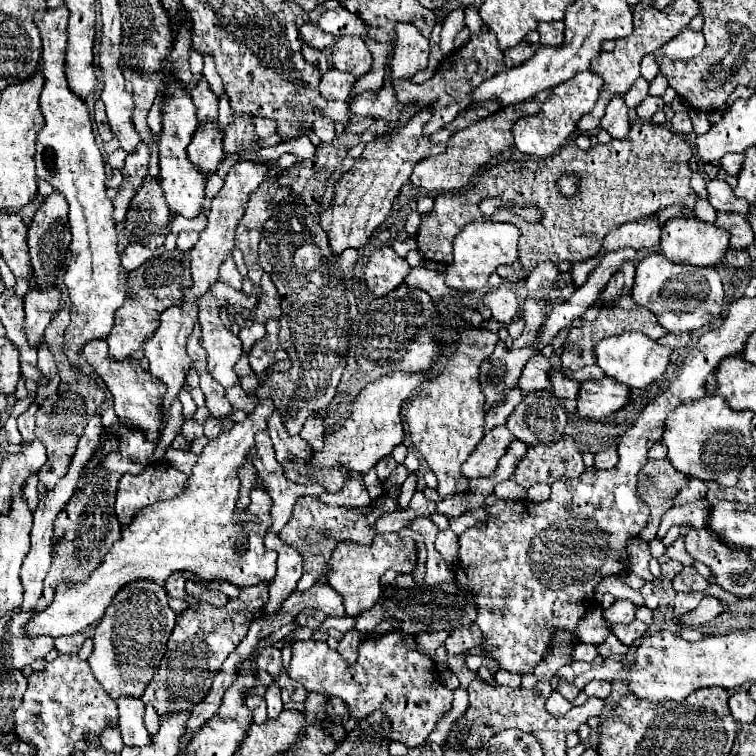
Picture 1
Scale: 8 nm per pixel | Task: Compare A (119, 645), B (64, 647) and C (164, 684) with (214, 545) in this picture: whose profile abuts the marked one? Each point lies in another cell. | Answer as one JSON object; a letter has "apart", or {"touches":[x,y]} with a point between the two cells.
{"A":{"touches":[124,587]},"B":{"touches":[69,634]},"C":{"touches":[255,584]}}

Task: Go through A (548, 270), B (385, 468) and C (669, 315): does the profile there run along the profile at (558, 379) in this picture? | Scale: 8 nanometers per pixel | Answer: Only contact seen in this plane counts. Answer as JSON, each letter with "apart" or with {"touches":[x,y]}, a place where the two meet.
{"A":"apart","B":"apart","C":"apart"}

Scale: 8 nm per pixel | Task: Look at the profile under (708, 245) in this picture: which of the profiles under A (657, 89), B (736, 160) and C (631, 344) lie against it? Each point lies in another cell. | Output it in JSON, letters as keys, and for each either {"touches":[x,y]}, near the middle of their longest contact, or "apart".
{"A":"apart","B":"apart","C":"apart"}

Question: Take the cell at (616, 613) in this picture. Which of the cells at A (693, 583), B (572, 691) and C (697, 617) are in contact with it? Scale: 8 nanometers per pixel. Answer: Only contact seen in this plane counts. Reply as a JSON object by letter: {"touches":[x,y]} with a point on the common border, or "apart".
{"A":"apart","B":"apart","C":"apart"}

